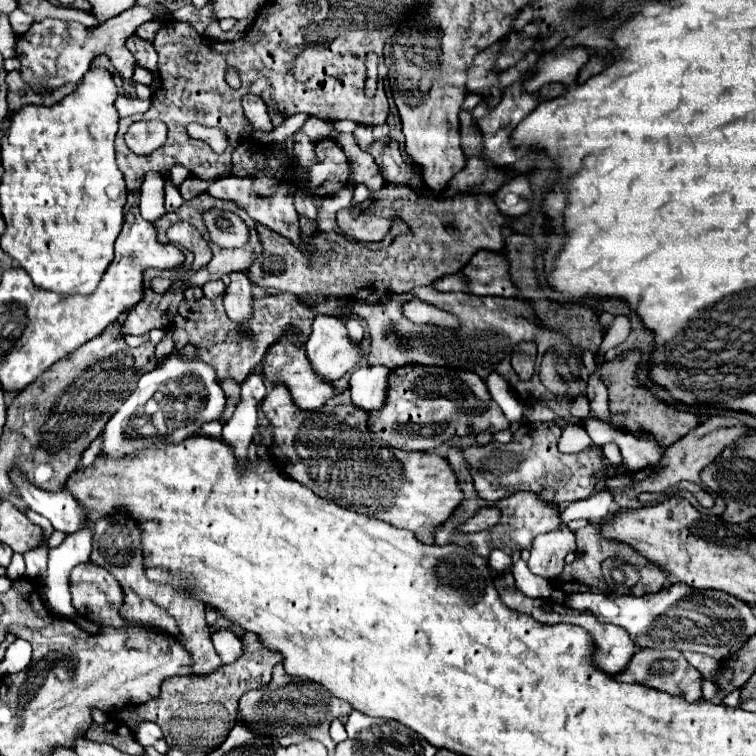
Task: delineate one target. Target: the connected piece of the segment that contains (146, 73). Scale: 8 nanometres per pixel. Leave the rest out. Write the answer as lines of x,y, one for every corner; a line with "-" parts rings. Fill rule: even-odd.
136,68
136,76
134,76
134,84
146,84
146,86
150,86
154,80
156,80
156,76
158,74
152,74
150,70
146,70
146,68

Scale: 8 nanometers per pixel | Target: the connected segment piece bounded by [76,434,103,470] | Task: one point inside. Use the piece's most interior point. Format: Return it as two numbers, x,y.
93,451

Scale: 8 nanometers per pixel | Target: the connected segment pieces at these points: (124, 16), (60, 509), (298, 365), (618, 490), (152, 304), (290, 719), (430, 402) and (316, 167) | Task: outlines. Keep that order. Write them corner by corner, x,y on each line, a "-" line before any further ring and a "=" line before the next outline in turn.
164,2
158,8
134,6
128,12
122,12
120,16
116,16
116,20
108,20
108,24
102,24
100,28
96,28
96,32
88,32
88,28
84,24
78,24
78,22
62,22
62,20
52,20
52,18
36,22
16,42
16,56
18,56
18,60
22,64
20,66
20,76
32,88
32,92
48,94
48,92
54,92
54,90
62,88
68,82
82,80
82,76
90,68
90,62
96,56
104,54
104,56
110,58
112,66
120,72
122,86
124,86
122,96
136,98
134,84
132,84
132,74
134,74
134,68
136,68
136,60
128,52
124,42
136,32
138,26
158,18
158,14
164,8
166,8
=
12,472
12,482
18,488
26,506
48,518
54,530
58,532
72,534
80,530
84,520
88,518
88,514
82,510
78,500
70,496
68,490
60,490
60,492
40,490
32,482
28,482
28,478
24,478
20,472
=
284,336
284,340
268,348
268,354
262,366
264,376
274,386
286,386
298,410
318,410
334,396
334,388
332,384
324,384
324,380
316,380
316,374
312,372
312,366
308,364
308,358
304,356
304,348
296,348
294,340
296,336
=
728,426
728,428
720,428
716,432
704,434
704,436
692,436
686,434
684,438
680,438
678,442
674,442
672,446
668,446
662,454
662,460
642,472
634,472
634,474
616,474
614,478
606,480
606,490
610,490
614,494
614,502
620,508
638,508
638,500
636,496
640,492
648,492
648,490
668,490
670,486
676,486
680,480
692,480
696,484
700,484
700,472
702,468
706,468
708,464
712,464
712,460
732,442
736,442
740,436
746,436
748,428
744,426
=
146,274
144,300
128,314
128,318
124,320
124,324
120,328
120,334
122,336
128,336
128,334
140,336
154,328
164,330
172,322
172,316
176,314
176,308
184,299
184,292
189,287
189,283
183,283
175,289
176,294
174,292
156,294
150,288
150,274
=
282,664
274,666
272,680
264,688
248,690
242,694
238,704
238,720
252,728
254,732
260,732
262,736
272,738
276,746
288,746
286,738
294,734
308,736
312,740
320,740
330,752
334,752
334,742
330,740
328,728
332,720
348,718
352,712
352,706
346,700
340,700
332,696
324,686
300,678
292,678
284,672
=
406,364
390,372
386,400
378,410
368,412
366,424
390,448
424,452
434,450
452,436
510,428
478,374
422,364
=
324,138
316,142
314,152
318,162
308,168
306,190
318,198
340,192
348,184
350,176
350,164
342,148
334,140

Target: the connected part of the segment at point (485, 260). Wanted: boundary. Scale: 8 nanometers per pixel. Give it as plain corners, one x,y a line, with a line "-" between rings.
480,252
470,258
462,270
464,280
468,282
470,294
474,296
504,296
514,298
518,294
516,286
510,282
508,260
496,252

